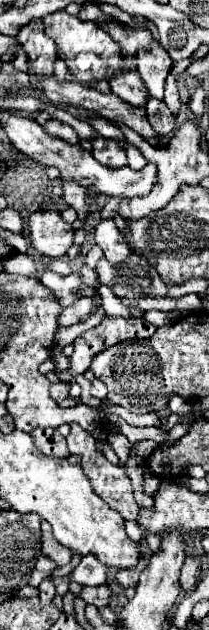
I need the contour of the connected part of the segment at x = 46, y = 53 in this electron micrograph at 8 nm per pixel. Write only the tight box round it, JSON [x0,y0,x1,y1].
[16,26,56,74]

